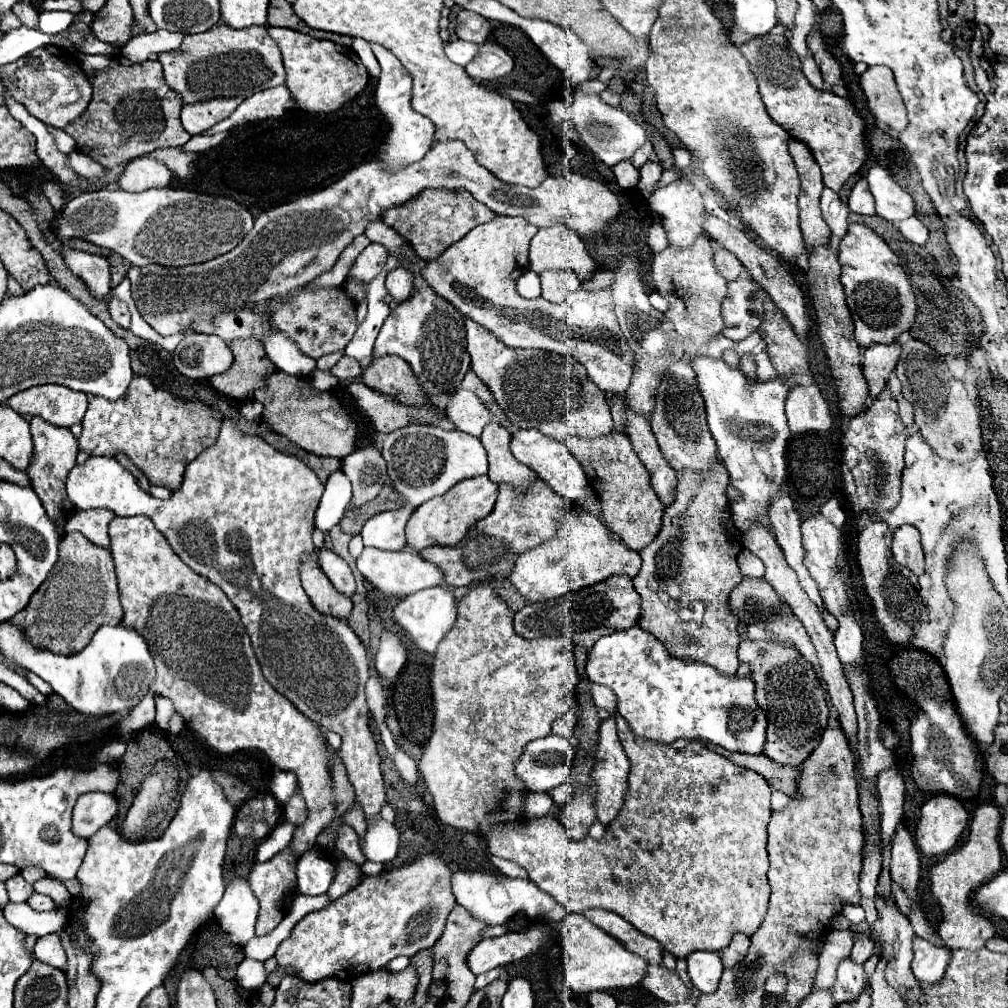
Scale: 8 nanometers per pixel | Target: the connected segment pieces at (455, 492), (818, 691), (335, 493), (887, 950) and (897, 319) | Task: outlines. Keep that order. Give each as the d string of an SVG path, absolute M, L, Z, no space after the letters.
M476 476L458 482L454 488L450 488L450 492L432 498L416 508L416 512L410 516L406 524L406 546L420 552L422 548L434 544L440 546L458 544L476 520L488 516L488 512L494 508L496 496L498 496L498 486L488 476Z
M744 640L740 644L738 660L750 666L752 680L756 684L756 702L766 712L768 730L764 754L778 764L788 766L802 764L820 744L828 720L824 690L812 666L790 644L784 646L752 640Z
M334 472L326 482L326 490L316 510L316 528L322 532L330 532L342 520L350 496L350 480L342 472Z
M876 898L876 908L878 908L878 920L874 924L874 928L870 930L870 938L876 942L876 950L882 954L882 958L888 960L888 968L886 968L886 980L888 984L892 984L898 992L906 994L908 1000L916 1002L920 996L920 988L918 988L918 980L914 978L912 970L910 970L910 962L912 962L912 936L914 930L908 922L908 918L898 910L898 906L894 904L894 900L890 898Z
M850 224L846 236L840 240L838 262L842 266L840 282L846 294L846 306L854 320L854 340L860 348L890 344L902 332L910 330L916 316L912 286L898 256L874 230L864 224Z

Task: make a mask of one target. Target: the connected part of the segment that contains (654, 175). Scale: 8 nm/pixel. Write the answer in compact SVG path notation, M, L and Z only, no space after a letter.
M648 160L642 168L640 168L640 182L638 182L638 190L650 198L652 192L656 190L656 184L660 180L662 174L662 166L658 160Z

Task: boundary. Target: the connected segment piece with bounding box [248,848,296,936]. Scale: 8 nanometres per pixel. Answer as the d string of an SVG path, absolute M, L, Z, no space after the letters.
M290 848L278 852L268 862L256 862L252 872L248 874L250 888L260 902L260 916L256 922L256 934L272 932L284 918L280 908L282 896L296 888L296 874L294 874L294 860L290 856Z

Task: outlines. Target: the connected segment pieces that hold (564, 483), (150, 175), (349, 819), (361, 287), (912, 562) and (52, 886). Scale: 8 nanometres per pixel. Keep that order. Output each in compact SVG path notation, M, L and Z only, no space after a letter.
M522 429L512 434L510 448L518 462L528 464L528 468L534 468L534 472L538 472L538 476L542 480L546 480L568 502L574 502L574 500L584 496L586 486L588 486L586 474L584 474L582 466L578 464L578 460L568 452L568 448L562 442L558 442L554 438L548 438L538 430Z
M142 156L138 160L128 162L118 180L120 188L130 192L142 192L154 186L168 186L168 182L170 182L168 168L164 166L164 162L152 156Z
M358 802L354 804L354 808L350 808L350 812L346 812L341 816L341 820L344 824L352 826L362 836L362 832L364 832L364 810Z
M348 280L346 282L346 294L350 296L350 298L354 298L358 304L362 302L362 300L366 300L366 284L358 284L356 280Z
M900 526L894 532L892 554L896 564L908 566L910 570L918 570L924 560L924 552L920 546L920 532L914 526Z
M42 878L42 880L34 882L34 890L48 894L56 904L66 904L70 900L70 892L64 888L64 884L50 880L50 878Z

